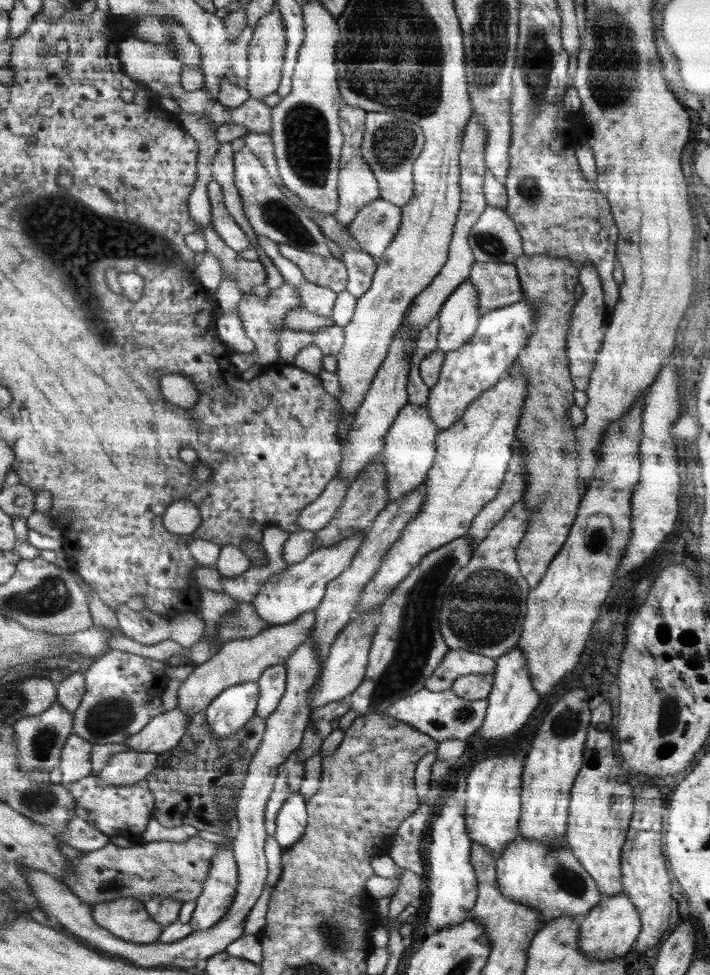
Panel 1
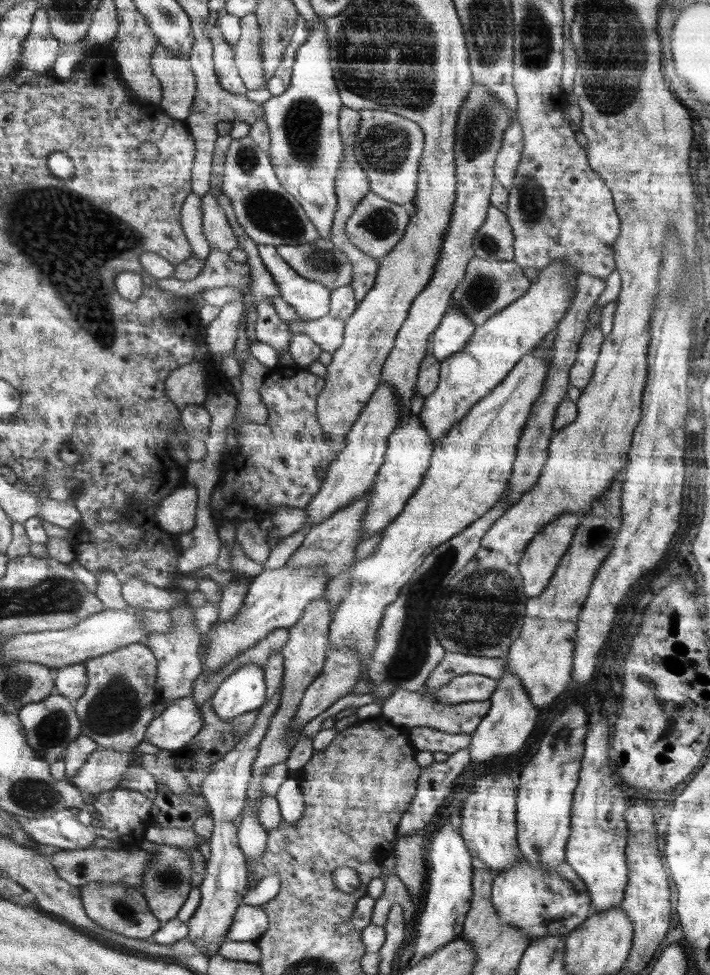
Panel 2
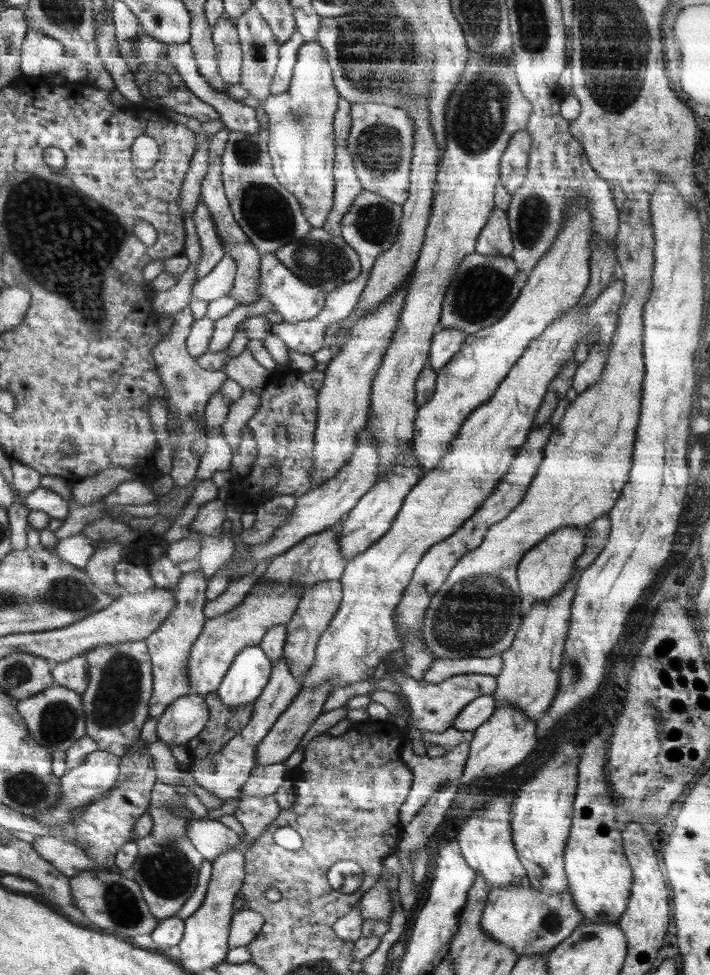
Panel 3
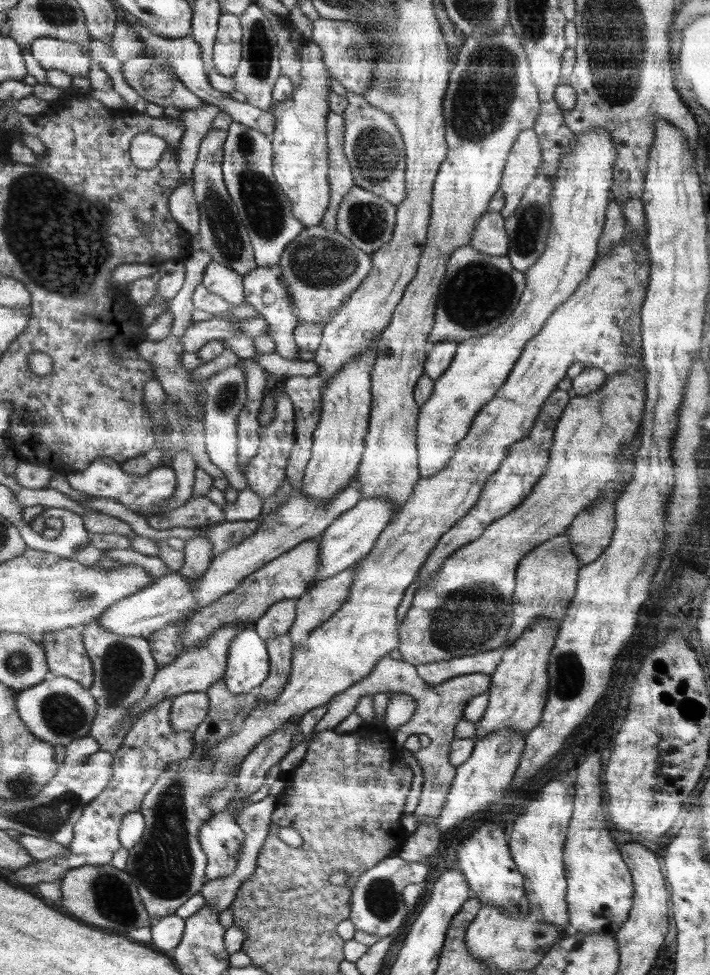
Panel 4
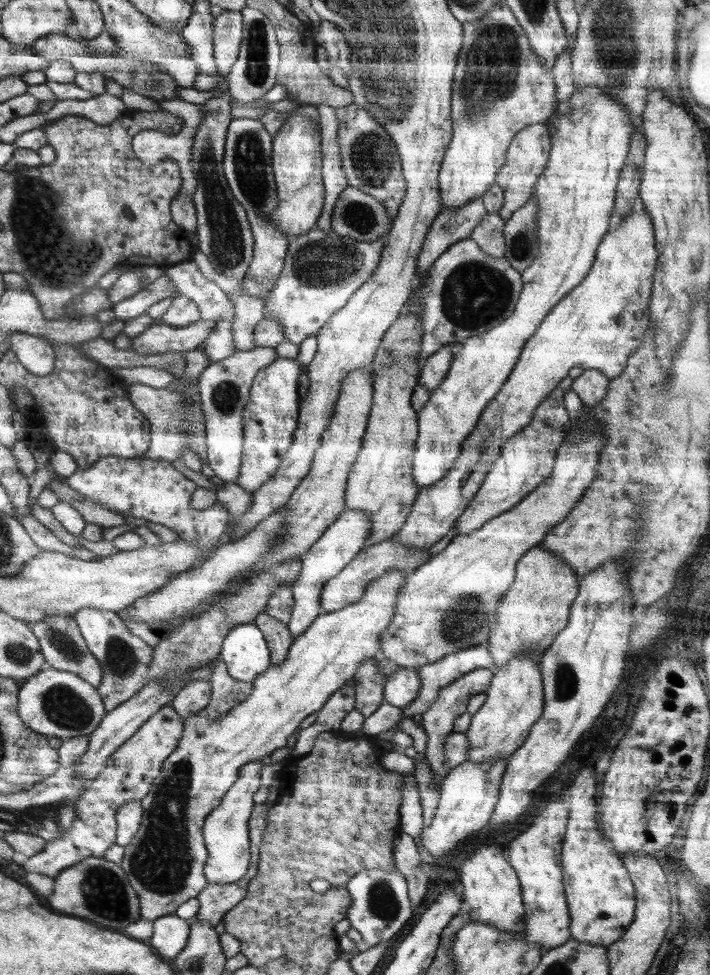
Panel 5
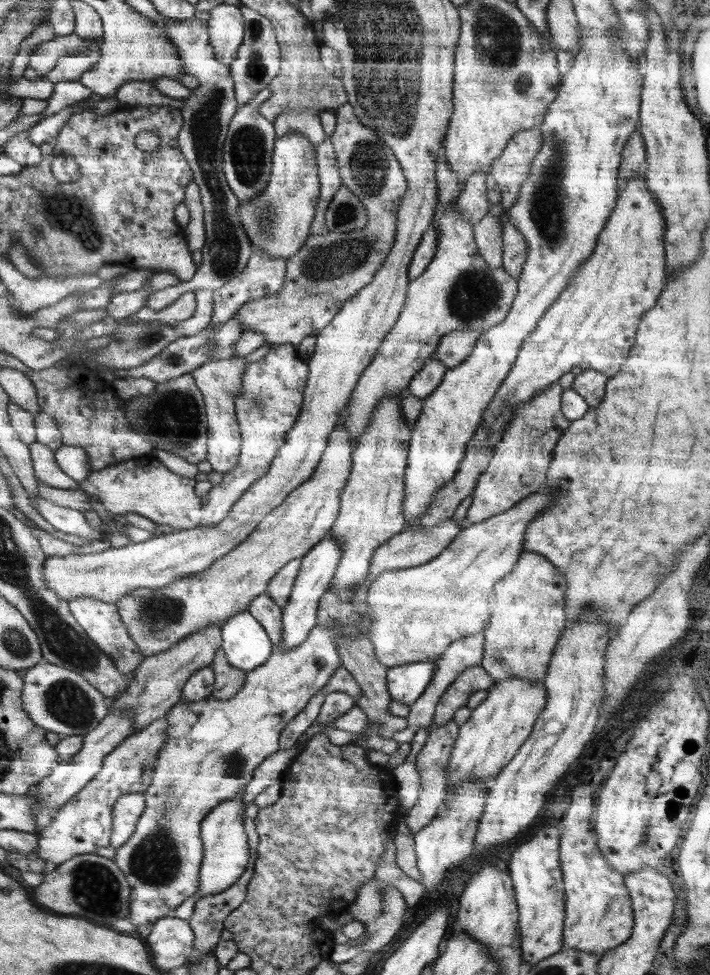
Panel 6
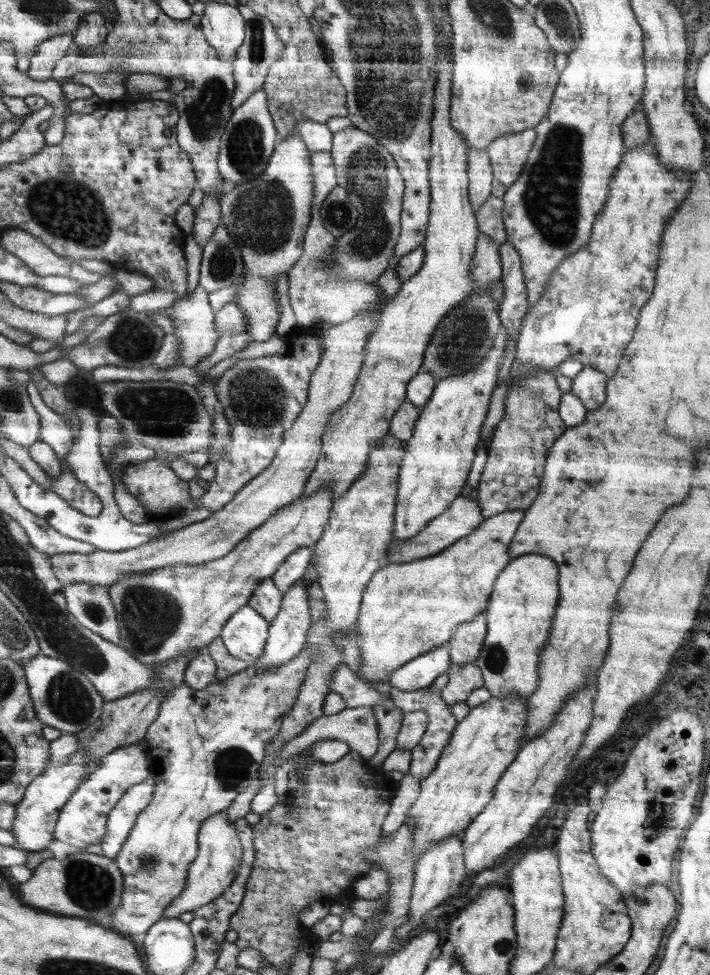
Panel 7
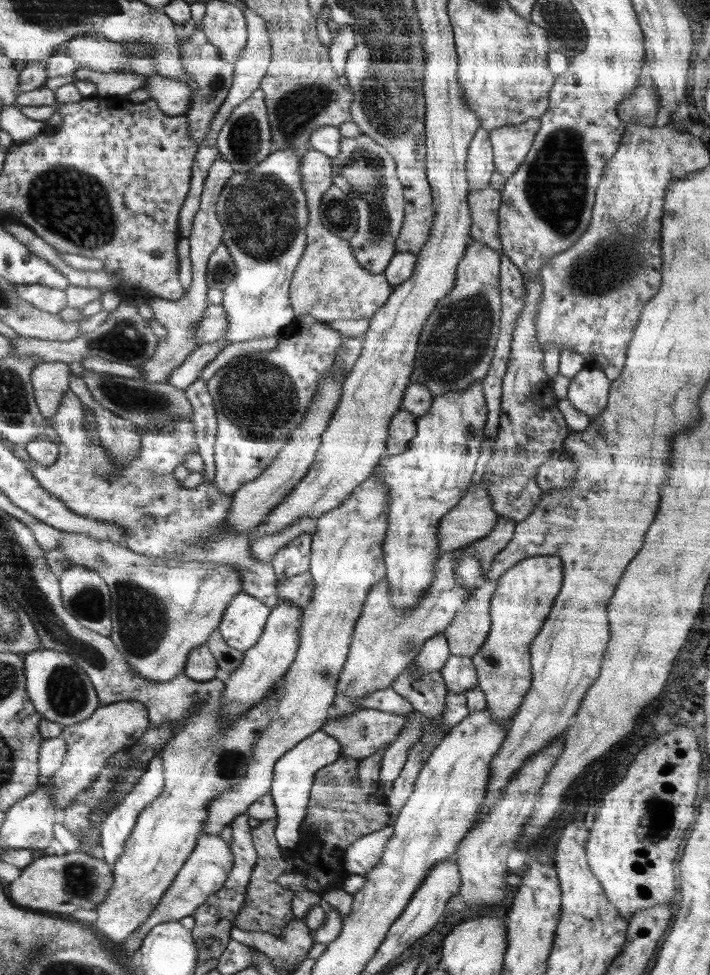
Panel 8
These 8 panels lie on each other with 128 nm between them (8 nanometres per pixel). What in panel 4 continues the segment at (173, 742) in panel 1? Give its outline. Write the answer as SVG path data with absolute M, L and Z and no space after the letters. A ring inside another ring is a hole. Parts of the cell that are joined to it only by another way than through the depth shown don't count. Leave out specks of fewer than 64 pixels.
M188 692L172 699L170 723L174 732L193 731L206 717L209 710L206 692Z

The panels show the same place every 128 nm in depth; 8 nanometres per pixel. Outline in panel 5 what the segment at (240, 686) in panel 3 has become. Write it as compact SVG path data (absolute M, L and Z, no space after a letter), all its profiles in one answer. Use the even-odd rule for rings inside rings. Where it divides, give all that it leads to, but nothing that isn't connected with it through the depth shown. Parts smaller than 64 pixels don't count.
M252 622L228 631L219 657L226 663L228 675L244 682L254 682L271 665L266 639Z

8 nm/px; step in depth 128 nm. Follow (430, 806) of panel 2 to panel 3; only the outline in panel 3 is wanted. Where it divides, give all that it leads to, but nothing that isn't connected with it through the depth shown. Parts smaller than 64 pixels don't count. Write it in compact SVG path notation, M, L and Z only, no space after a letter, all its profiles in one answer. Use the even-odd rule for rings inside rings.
M407 740L401 751L402 760L406 766L413 772L413 783L406 800L402 803L399 810L400 823L404 826L412 822L412 819L421 811L421 808L433 797L433 794L443 788L451 780L460 780L466 761L469 756L470 744L462 743L448 750L447 754L442 757L418 756L413 752L413 745Z

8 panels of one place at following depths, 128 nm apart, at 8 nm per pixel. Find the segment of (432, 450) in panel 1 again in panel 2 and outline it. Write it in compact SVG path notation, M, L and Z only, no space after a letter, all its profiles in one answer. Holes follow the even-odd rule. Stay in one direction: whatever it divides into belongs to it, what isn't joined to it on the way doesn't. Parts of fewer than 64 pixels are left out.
M410 415L400 423L387 438L387 447L384 462L375 476L374 484L370 489L371 500L368 503L359 542L375 532L386 528L398 514L403 512L405 504L422 484L426 471L430 466L433 442L423 427L419 415Z

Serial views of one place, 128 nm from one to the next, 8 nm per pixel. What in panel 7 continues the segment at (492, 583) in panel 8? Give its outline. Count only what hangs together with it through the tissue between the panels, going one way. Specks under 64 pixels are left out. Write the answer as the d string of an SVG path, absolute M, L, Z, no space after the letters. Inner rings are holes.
M485 612L474 620L459 624L449 640L449 657L454 664L474 663L480 654L487 633Z

